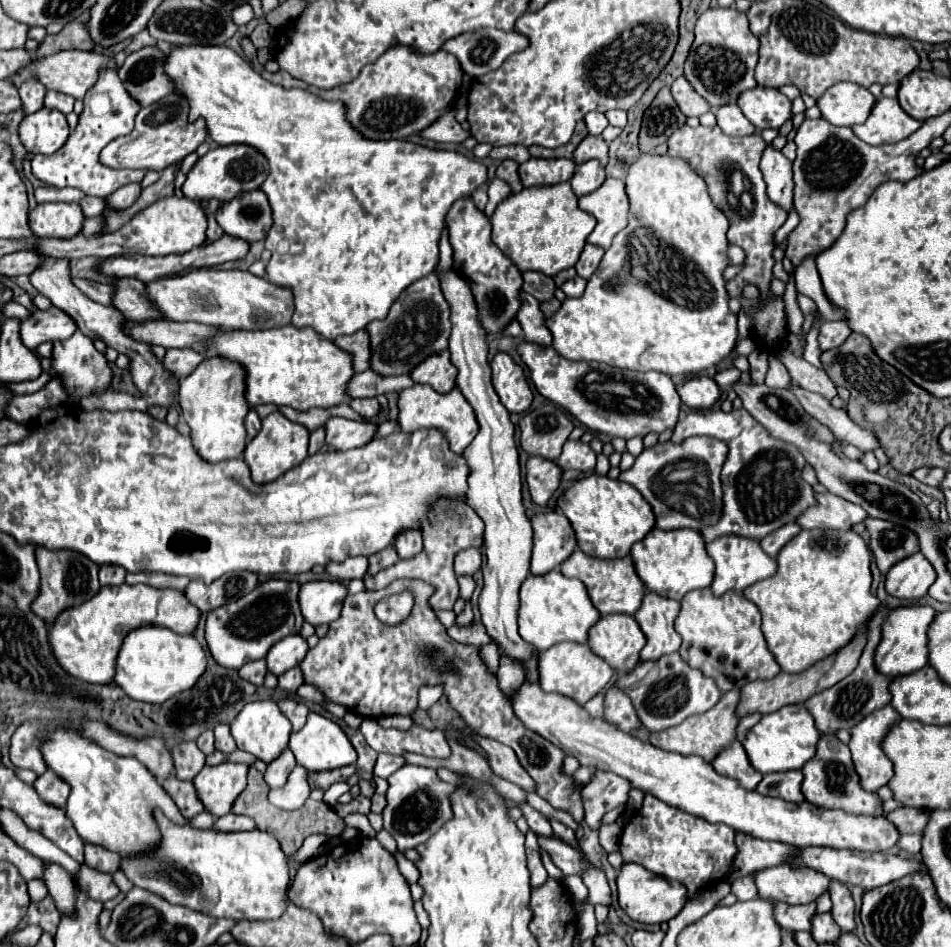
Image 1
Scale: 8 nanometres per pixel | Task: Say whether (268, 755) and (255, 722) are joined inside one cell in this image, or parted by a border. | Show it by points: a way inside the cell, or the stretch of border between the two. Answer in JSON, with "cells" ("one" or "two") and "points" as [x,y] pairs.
{"cells":"one","points":[[262,739]]}

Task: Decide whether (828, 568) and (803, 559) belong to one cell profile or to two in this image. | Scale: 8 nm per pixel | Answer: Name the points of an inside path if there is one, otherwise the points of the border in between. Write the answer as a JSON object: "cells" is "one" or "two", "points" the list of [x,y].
{"cells":"one","points":[[808,571]]}

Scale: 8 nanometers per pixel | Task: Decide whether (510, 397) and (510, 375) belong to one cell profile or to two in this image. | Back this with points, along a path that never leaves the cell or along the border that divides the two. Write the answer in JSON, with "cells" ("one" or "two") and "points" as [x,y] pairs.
{"cells":"one","points":[[511,387]]}

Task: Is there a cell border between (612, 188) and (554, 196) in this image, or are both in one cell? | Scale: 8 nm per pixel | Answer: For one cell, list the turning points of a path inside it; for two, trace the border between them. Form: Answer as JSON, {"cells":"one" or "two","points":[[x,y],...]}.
{"cells":"two","points":[[578,198],[579,207],[593,215],[596,219],[596,227],[591,235],[589,235],[588,242]]}

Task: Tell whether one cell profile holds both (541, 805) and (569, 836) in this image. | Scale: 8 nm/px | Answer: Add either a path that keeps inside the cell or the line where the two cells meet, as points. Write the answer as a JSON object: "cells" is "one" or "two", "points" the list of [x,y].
{"cells":"two","points":[[551,822],[561,821],[564,825],[567,825],[568,827],[570,827],[570,829],[573,829],[575,832]]}

